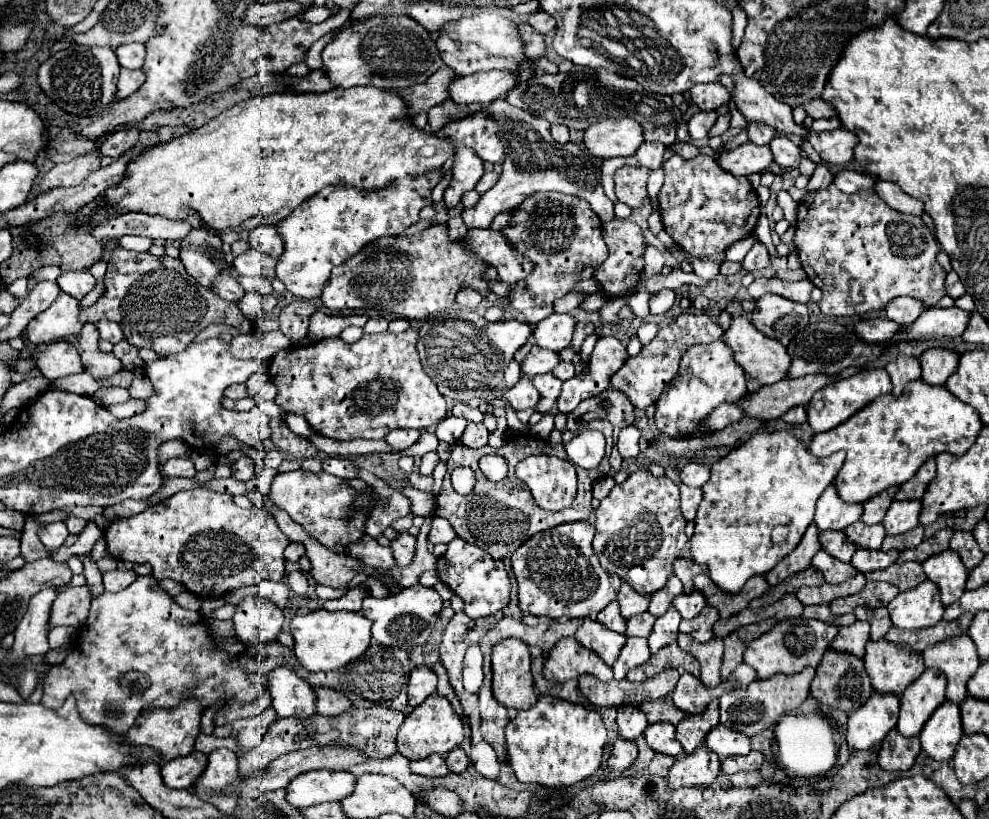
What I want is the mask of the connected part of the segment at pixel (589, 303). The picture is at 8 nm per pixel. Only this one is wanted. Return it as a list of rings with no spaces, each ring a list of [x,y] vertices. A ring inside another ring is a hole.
[[[598,291],[589,295],[589,297],[581,303],[580,308],[590,311],[601,309],[607,300],[607,297],[602,293],[602,291]]]

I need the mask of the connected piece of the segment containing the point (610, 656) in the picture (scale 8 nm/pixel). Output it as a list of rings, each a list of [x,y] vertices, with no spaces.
[[[585,617],[581,623],[581,629],[575,633],[577,641],[585,645],[587,649],[595,651],[607,665],[613,665],[621,647],[625,645],[627,637],[623,633],[613,633],[611,629],[605,629],[597,619]]]

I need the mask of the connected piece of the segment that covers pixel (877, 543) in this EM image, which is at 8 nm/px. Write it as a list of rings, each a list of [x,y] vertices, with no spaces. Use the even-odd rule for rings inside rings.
[[[855,521],[845,529],[845,535],[849,537],[849,541],[853,541],[859,547],[881,549],[881,543],[885,539],[885,527],[881,523],[865,525],[863,521]]]

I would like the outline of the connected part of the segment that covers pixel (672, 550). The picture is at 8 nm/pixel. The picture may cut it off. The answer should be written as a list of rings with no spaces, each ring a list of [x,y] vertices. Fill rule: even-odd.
[[[635,471],[623,483],[615,485],[611,493],[601,501],[595,511],[595,539],[593,549],[605,571],[619,575],[627,581],[637,593],[655,593],[659,591],[667,577],[673,573],[673,561],[681,555],[681,549],[687,543],[683,533],[685,519],[679,511],[679,487],[669,477],[653,477],[649,471]]]

